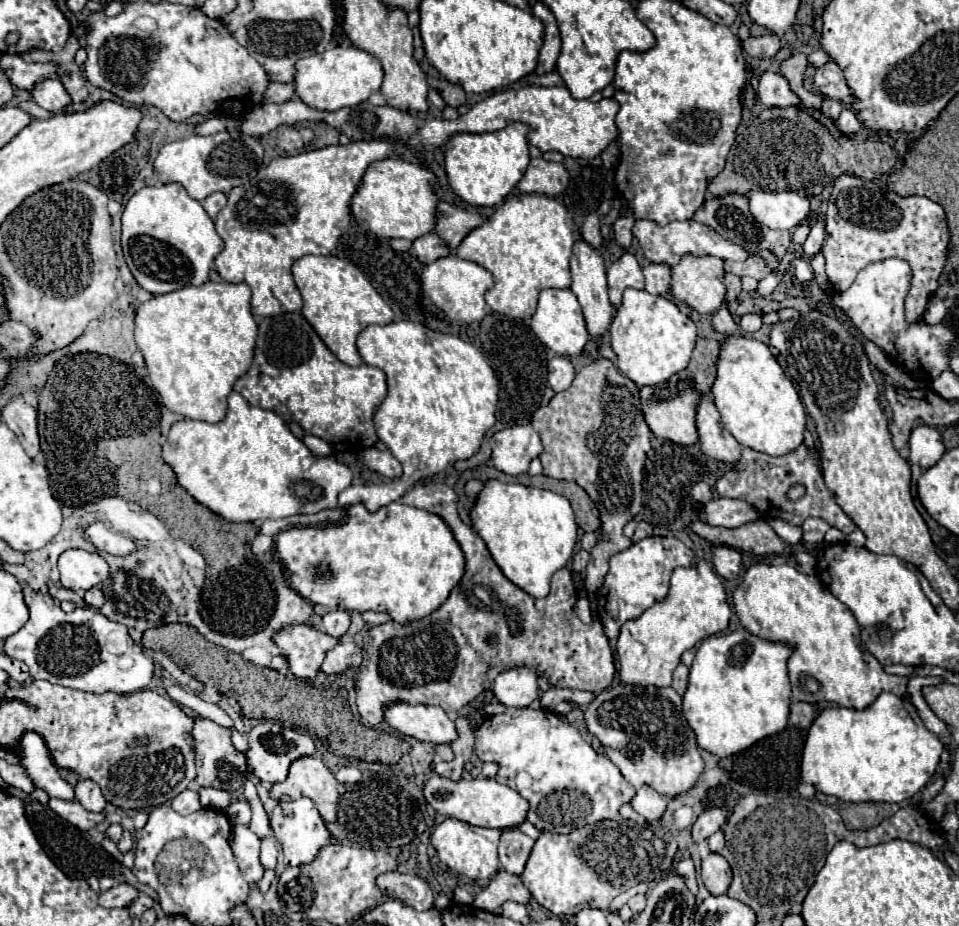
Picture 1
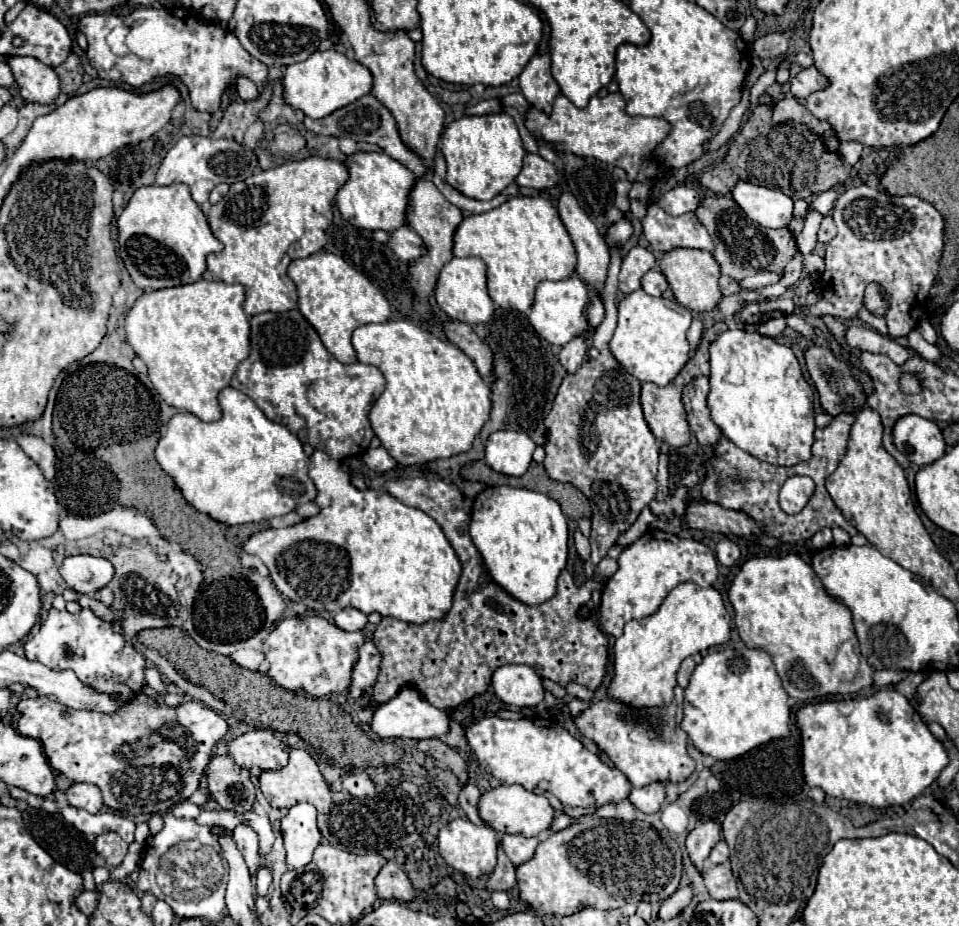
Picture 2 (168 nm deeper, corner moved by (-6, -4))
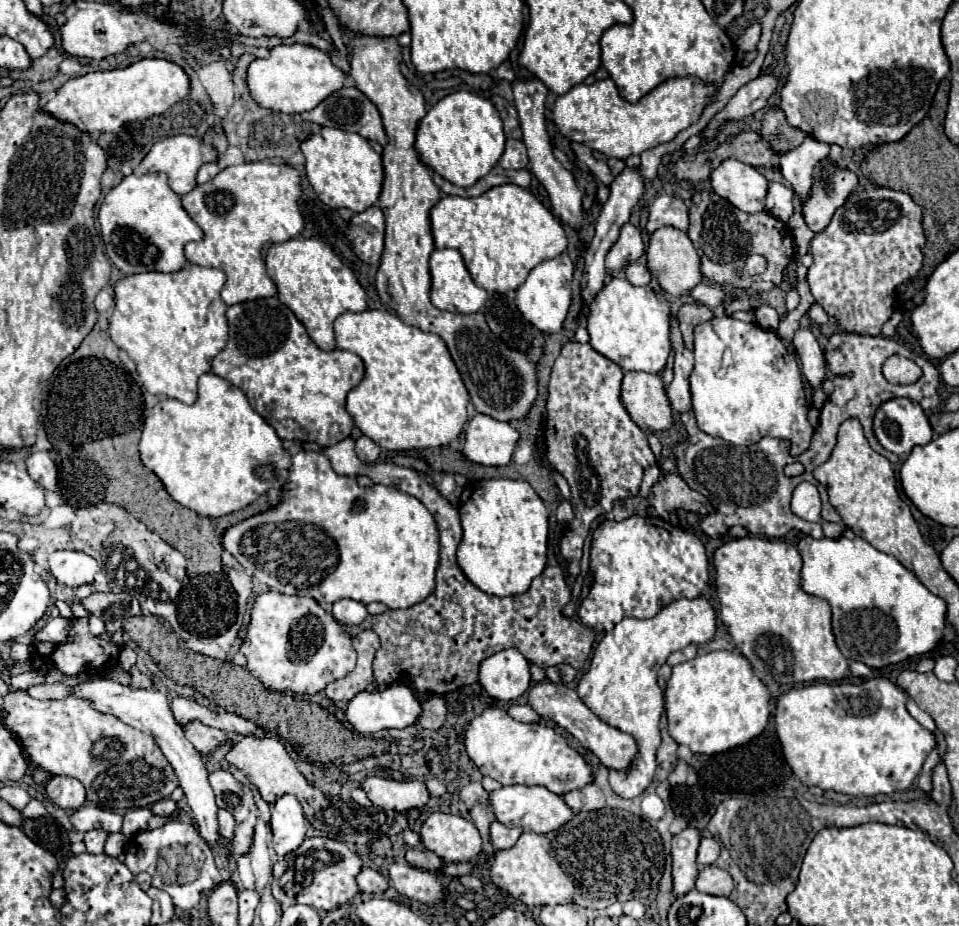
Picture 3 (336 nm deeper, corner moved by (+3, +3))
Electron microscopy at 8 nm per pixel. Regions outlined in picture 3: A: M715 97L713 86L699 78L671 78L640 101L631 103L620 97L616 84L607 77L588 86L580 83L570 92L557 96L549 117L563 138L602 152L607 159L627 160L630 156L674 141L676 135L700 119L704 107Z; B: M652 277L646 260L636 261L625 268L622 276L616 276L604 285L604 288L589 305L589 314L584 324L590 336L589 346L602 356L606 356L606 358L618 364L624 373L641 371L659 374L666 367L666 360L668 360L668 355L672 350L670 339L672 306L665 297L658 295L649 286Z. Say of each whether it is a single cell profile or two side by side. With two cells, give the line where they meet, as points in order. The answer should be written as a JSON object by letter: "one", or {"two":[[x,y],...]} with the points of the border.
{"A":"one","B":{"two":[[622,275],[634,285],[648,286]]}}

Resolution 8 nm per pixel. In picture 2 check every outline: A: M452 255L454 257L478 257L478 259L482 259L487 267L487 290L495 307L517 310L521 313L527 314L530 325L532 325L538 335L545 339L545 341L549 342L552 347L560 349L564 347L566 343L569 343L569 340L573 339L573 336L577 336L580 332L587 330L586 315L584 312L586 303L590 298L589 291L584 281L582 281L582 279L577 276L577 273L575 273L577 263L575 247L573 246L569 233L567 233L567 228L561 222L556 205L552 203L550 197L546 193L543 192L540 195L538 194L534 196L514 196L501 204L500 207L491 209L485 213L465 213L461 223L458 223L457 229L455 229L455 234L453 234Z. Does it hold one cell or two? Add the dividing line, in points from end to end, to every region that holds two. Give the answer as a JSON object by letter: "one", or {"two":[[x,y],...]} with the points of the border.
{"A":{"two":[[574,273],[565,278],[542,279],[534,289],[532,304],[526,313]]}}

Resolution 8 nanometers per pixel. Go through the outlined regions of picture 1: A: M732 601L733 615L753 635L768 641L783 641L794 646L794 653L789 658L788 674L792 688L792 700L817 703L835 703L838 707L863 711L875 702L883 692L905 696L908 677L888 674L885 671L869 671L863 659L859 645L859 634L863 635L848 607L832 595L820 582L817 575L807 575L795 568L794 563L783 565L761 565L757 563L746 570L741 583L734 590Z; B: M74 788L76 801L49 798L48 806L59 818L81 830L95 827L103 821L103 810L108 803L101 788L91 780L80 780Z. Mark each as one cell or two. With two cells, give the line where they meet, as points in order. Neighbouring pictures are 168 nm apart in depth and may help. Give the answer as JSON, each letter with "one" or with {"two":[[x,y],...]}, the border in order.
{"A":"one","B":{"two":[[76,799],[84,808],[92,812],[102,812]]}}

